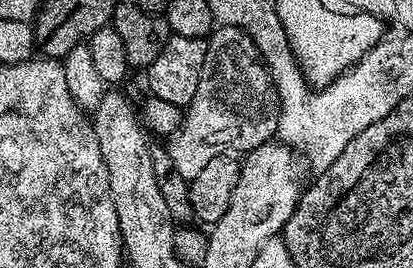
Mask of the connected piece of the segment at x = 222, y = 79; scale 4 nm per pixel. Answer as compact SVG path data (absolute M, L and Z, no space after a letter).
M223 25L215 28L206 43L204 71L200 75L200 87L192 95L192 103L185 106L184 120L179 129L169 138L168 148L175 171L186 182L192 180L212 159L227 155L245 155L250 150L267 144L278 132L279 102L274 90L273 79L262 62L256 43L243 29L235 25Z

